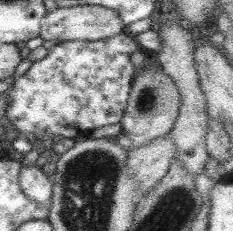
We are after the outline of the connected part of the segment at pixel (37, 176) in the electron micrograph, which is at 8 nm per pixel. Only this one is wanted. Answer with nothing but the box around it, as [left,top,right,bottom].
[19,162,52,207]

